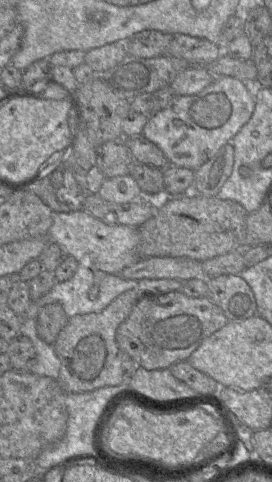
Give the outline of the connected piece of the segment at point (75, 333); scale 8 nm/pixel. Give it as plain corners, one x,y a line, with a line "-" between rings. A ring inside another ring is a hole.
134,289
123,292
98,313
79,314
68,318
53,344
60,361
56,379
65,393
82,393
95,389
128,384
137,364
116,342
116,330
129,316
137,300

